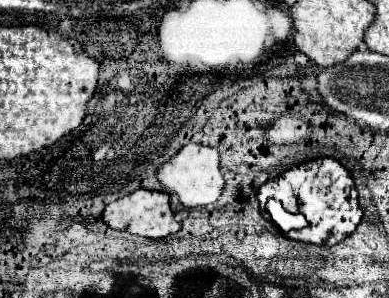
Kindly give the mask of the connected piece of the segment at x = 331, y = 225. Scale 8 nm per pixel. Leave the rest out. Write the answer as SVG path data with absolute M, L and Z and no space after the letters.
M316 158L316 160L304 162L300 166L294 166L294 168L286 170L276 180L270 180L270 182L262 184L258 188L258 202L260 202L260 212L266 220L270 220L270 214L266 210L266 202L271 198L282 202L284 208L289 212L300 212L310 220L308 228L294 230L294 232L286 234L288 238L300 240L300 242L334 246L334 244L342 242L344 238L348 238L362 220L362 210L358 206L358 196L356 196L356 190L354 190L352 176L334 158Z

